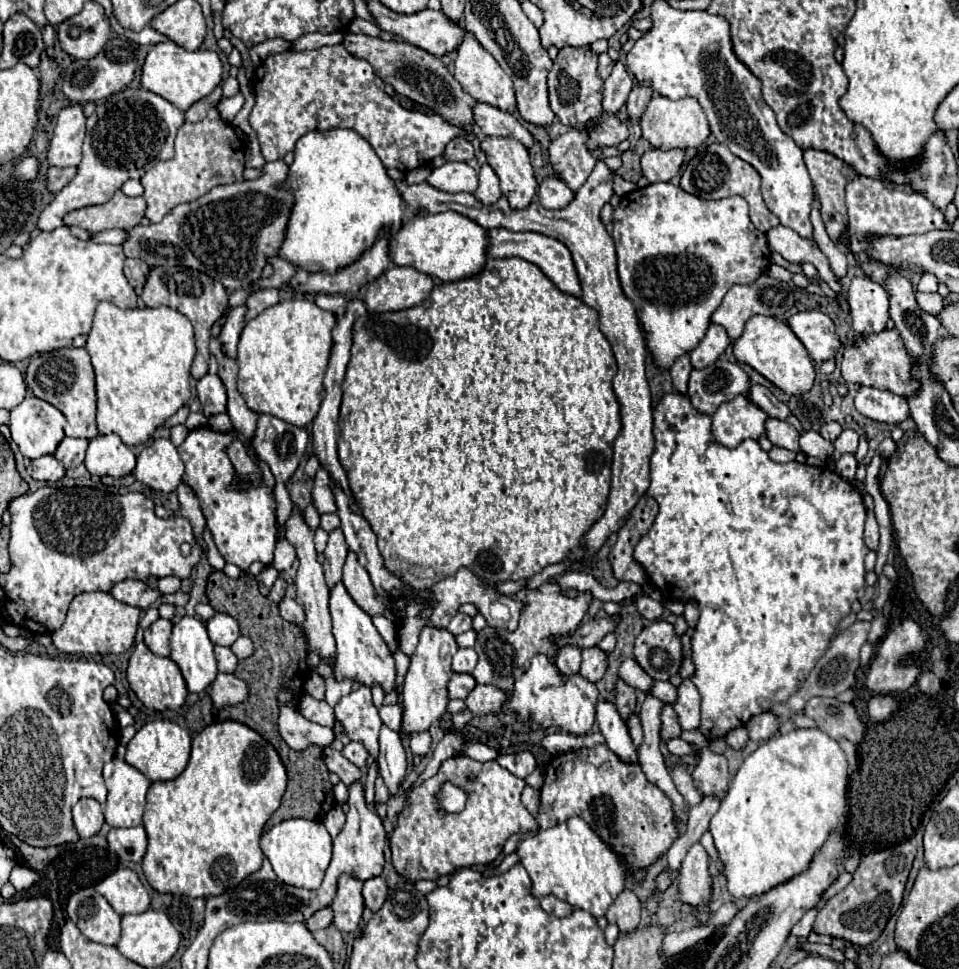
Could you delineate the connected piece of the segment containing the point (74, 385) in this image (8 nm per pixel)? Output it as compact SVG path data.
M60 348L52 352L38 354L30 360L26 370L26 386L36 398L42 398L56 406L68 420L66 436L92 440L98 436L96 423L96 388L94 388L94 370L90 356L84 348Z

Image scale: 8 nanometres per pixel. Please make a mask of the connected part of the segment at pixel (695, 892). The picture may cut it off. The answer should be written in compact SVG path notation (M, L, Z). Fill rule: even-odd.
M694 844L678 874L678 894L688 906L700 908L712 896L712 876L708 872L708 854L702 844Z

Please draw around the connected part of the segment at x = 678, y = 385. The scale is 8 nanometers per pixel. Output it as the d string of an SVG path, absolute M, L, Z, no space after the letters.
M684 354L680 356L674 366L670 368L670 376L672 376L672 384L674 384L674 390L678 394L686 394L686 386L688 386L688 376L692 372L692 364L690 364L690 356Z

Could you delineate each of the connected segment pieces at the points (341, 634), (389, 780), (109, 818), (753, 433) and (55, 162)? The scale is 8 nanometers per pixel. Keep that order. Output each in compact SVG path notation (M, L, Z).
M338 582L330 590L330 614L332 614L332 626L334 626L334 638L338 646L338 658L336 658L336 680L342 682L346 678L358 680L360 684L372 686L372 684L382 684L386 692L394 690L394 658L388 646L384 644L382 636L378 634L376 626L372 624L370 616L350 598L346 592L344 584Z
M382 726L380 730L378 764L380 764L380 776L386 788L390 790L390 794L394 796L400 790L404 774L406 774L406 752L402 748L400 734L390 730L388 726Z
M112 758L104 766L104 782L108 788L104 810L106 822L112 828L130 828L142 824L150 780L124 760Z
M744 396L724 402L712 416L712 436L726 448L736 448L742 440L758 440L764 434L768 414L750 404Z
M80 104L60 110L54 136L48 146L50 166L78 166L82 160L82 140L86 132L86 116Z

